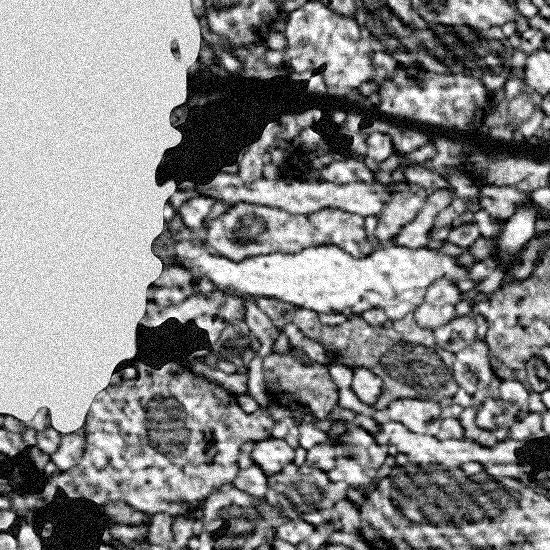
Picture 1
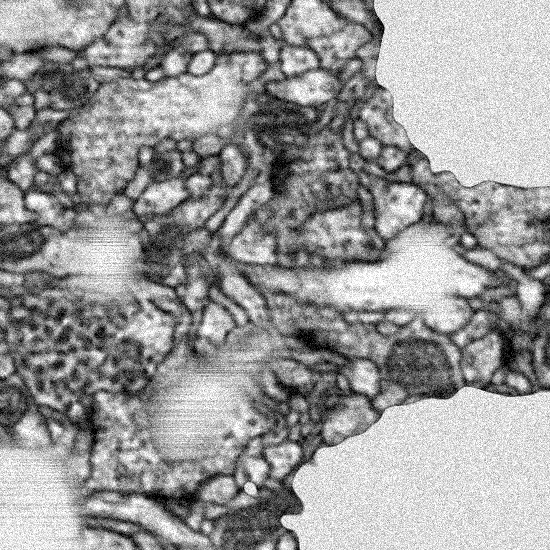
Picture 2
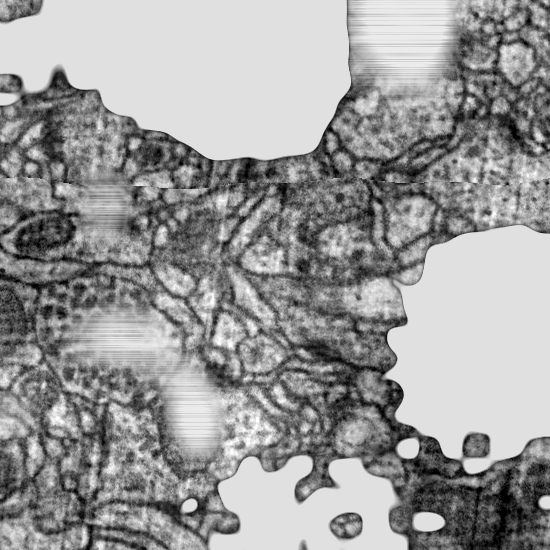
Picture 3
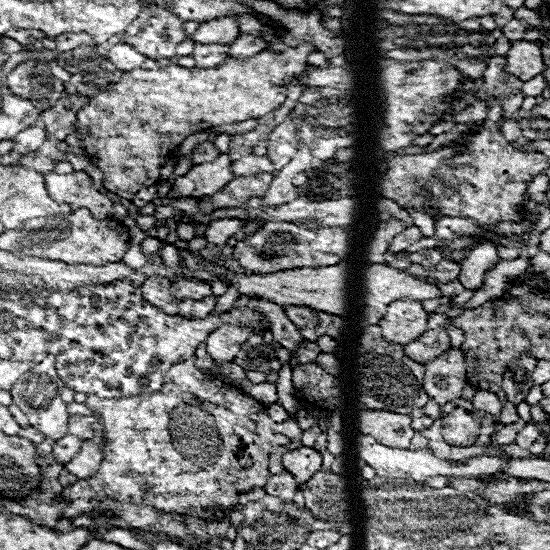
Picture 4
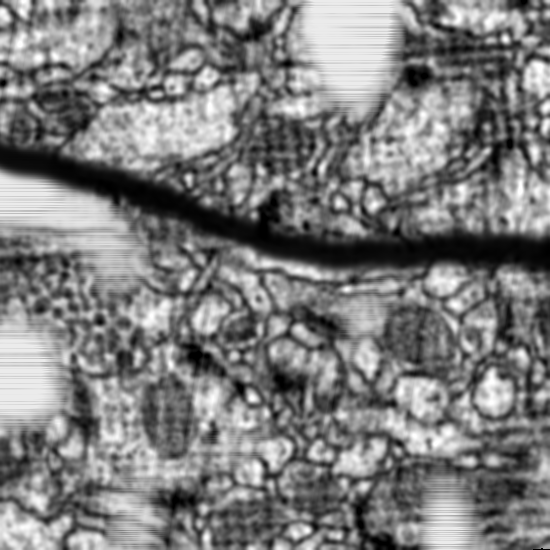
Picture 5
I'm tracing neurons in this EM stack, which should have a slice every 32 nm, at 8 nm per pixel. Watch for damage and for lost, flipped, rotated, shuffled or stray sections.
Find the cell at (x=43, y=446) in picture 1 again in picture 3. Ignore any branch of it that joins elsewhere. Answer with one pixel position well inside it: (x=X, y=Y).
(x=73, y=464)

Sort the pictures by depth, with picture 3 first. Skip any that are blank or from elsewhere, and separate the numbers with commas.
3, 2, 5, 4, 1

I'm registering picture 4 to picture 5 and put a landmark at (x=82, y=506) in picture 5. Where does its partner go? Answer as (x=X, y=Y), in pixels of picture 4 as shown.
(x=97, y=520)

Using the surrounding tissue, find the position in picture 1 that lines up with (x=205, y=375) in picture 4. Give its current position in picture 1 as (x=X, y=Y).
(x=181, y=367)

